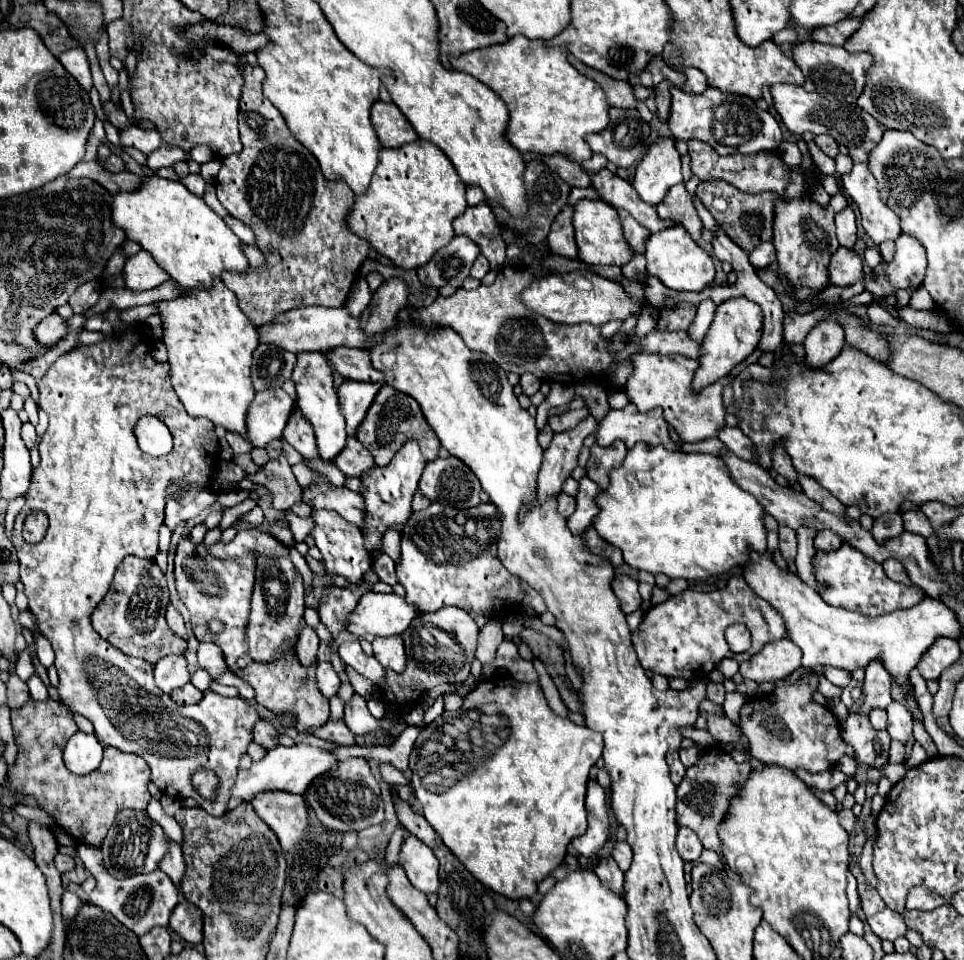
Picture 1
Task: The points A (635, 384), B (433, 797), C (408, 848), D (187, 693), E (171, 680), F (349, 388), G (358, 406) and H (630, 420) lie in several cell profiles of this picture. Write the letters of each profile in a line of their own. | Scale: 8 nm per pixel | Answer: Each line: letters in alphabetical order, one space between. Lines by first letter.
A
B
C
D
E
F G
H

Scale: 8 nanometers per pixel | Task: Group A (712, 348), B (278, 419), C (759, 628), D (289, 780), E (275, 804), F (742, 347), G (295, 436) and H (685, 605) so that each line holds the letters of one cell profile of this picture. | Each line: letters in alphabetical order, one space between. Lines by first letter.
A F
B
C H
D
E
G

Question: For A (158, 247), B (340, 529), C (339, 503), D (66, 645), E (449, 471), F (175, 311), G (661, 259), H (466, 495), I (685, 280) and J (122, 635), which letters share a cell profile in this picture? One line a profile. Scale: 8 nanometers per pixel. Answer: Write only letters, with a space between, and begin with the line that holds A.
A
B
C
D
E H
F
G I
J

